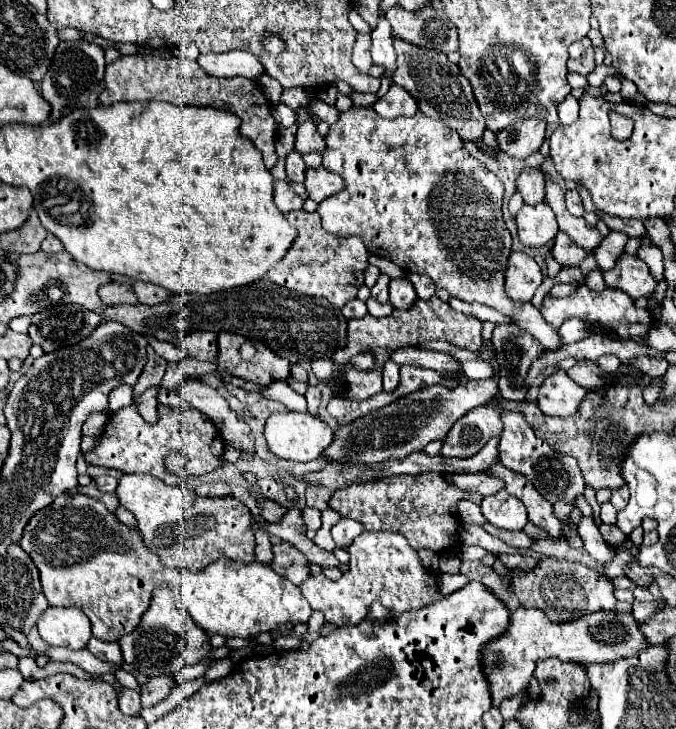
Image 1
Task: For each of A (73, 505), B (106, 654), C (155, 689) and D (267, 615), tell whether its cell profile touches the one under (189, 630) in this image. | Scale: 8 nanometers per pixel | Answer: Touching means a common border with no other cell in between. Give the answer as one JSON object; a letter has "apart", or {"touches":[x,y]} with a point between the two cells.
{"A":{"touches":[149,607]},"B":{"touches":[121,651]},"C":{"touches":[162,675]},"D":{"touches":[195,622]}}

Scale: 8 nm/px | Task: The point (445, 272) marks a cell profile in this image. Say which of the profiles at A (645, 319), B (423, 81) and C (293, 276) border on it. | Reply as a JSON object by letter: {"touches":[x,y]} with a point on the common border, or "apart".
{"A":{"touches":[546,320]},"B":{"touches":[444,123]},"C":{"touches":[340,236]}}

